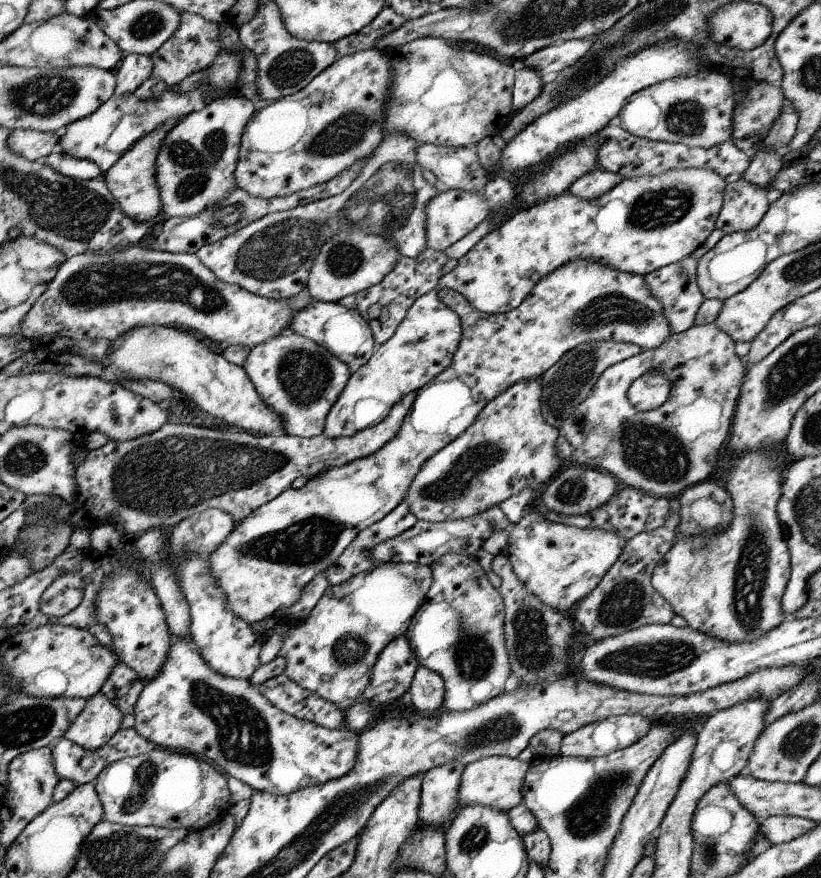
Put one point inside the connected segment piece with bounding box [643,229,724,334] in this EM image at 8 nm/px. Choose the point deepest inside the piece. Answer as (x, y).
(674, 286)

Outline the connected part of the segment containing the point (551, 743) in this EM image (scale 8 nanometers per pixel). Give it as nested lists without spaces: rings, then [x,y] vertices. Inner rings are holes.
[[[541,730],[531,736],[527,747],[516,757],[529,766],[551,762],[559,756],[559,746],[563,736],[557,730]]]

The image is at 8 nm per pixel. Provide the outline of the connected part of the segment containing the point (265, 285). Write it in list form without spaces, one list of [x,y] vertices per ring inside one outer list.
[[[397,131],[383,138],[367,162],[361,166],[355,180],[340,194],[304,203],[287,211],[269,213],[213,244],[201,246],[194,253],[195,257],[220,282],[239,286],[239,289],[263,298],[285,300],[306,288],[309,270],[319,248],[327,238],[335,236],[335,232],[347,230],[347,225],[361,227],[365,234],[379,234],[381,238],[391,238],[397,246],[397,252],[403,257],[419,256],[427,248],[423,208],[431,198],[435,198],[439,188],[423,179],[420,167],[415,164],[415,154],[412,152],[416,144],[414,140],[404,139],[406,137],[403,136],[403,132]]]

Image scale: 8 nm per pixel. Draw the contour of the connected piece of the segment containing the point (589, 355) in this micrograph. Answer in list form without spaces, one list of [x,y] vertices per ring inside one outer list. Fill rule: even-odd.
[[[599,340],[598,342],[583,342],[575,348],[567,350],[554,366],[551,366],[541,377],[541,416],[547,425],[559,428],[559,424],[575,411],[579,402],[591,392],[592,384],[597,381],[599,374],[609,366],[622,362],[640,353],[641,350],[633,344],[613,342],[613,340]]]

